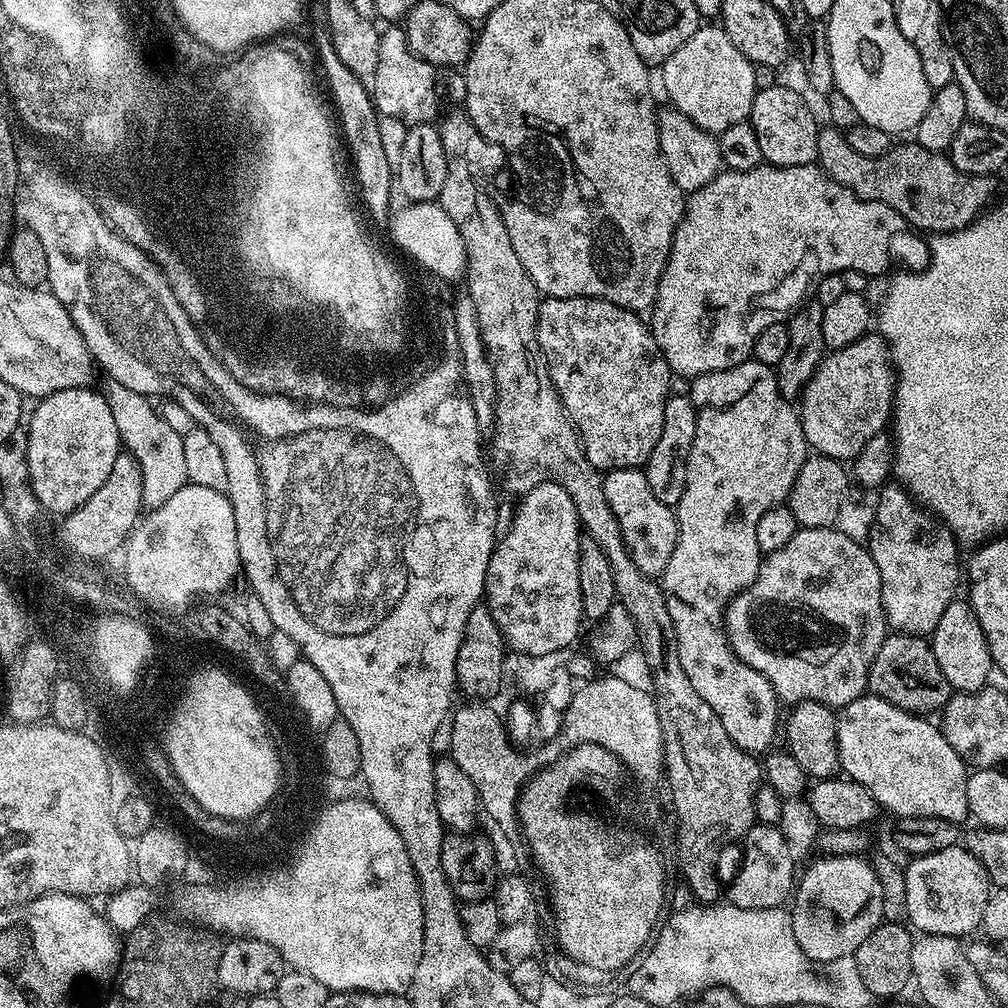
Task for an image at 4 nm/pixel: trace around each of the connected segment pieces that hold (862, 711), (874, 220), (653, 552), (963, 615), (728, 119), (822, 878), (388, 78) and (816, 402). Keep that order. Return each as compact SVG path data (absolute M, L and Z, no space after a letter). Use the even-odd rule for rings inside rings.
M865 694L857 698L854 702L845 704L842 711L839 713L836 722L836 741L838 742L838 754L840 755L840 766L843 775L847 779L853 780L855 784L860 784L873 796L877 805L881 809L889 808L892 812L897 812L897 817L903 818L905 816L929 816L930 818L942 818L948 820L951 824L959 825L960 820L968 820L970 813L968 810L968 803L966 802L966 782L970 775L969 765L964 763L964 759L959 756L954 750L954 746L950 746L950 742L946 742L943 731L935 723L932 724L931 719L925 718L920 714L913 714L902 710L898 706L894 706L890 702L886 702L882 698Z
M765 162L759 164L754 170L742 170L741 172L722 170L709 184L702 186L698 191L687 197L684 216L680 219L679 226L676 227L676 233L672 239L672 249L668 255L664 272L658 282L656 301L652 303L650 309L652 337L658 342L669 368L677 377L695 378L707 372L732 368L751 357L752 347L758 338L758 334L762 334L762 330L766 330L766 326L781 323L805 299L803 296L807 292L809 295L810 289L817 278L841 274L848 268L858 268L869 278L875 278L875 276L882 275L891 266L892 256L896 260L901 260L904 263L901 265L905 269L919 270L925 268L930 259L928 240L920 236L923 235L919 231L913 230L902 214L898 214L890 206L886 206L884 201L863 200L862 197L851 192L846 186L830 179L824 173L824 169L815 163L777 168L775 164Z
M619 468L607 473L604 476L604 489L606 502L622 530L626 550L630 558L634 558L634 566L638 566L638 570L647 576L663 577L666 562L670 562L670 554L674 554L674 546L678 542L675 511L654 498L654 490L650 490L650 482L640 468Z
M967 599L952 600L950 606L942 610L942 618L938 618L938 626L930 634L930 643L934 658L938 658L938 666L942 666L942 674L946 674L946 682L950 682L953 690L976 692L989 683L988 675L994 672L992 655L982 626Z
M700 27L693 36L686 38L686 42L682 42L682 46L678 46L678 50L674 50L674 54L670 54L670 58L662 65L662 71L664 71L666 96L670 102L678 102L678 94L696 96L698 90L706 90L706 108L710 114L714 114L714 120L698 122L700 118L696 116L700 116L700 108L702 108L700 102L694 104L692 110L698 112L692 112L694 116L690 118L690 122L694 122L702 130L718 134L726 130L726 126L734 126L734 122L742 122L751 117L752 103L758 91L755 72L757 69L743 56L738 47L734 46L722 27Z
M824 854L821 857L821 860L814 861L805 870L804 877L802 877L802 872L795 885L794 899L790 904L794 938L800 949L812 960L837 960L843 956L852 956L858 950L858 946L862 946L862 942L885 919L882 882L879 881L875 867L869 862L867 864L862 858L863 855L830 856Z
M388 26L381 31L374 92L377 97L380 95L382 99L392 103L391 111L396 116L412 124L427 124L437 119L436 111L440 108L440 100L436 97L435 75L437 73L432 65L425 60L419 60L410 51L403 27Z
M869 334L862 337L858 342L854 342L845 348L837 348L829 351L824 359L820 361L816 367L816 373L810 378L810 382L805 386L802 395L798 400L798 411L800 414L800 421L802 422L802 430L808 439L808 447L813 453L829 456L841 462L851 462L866 446L870 438L874 438L877 432L885 431L889 427L890 417L892 415L892 401L894 399L894 369L892 367L892 358L888 354L888 345L879 335Z

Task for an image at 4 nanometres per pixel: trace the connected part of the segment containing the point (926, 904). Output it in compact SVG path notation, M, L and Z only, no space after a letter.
M957 846L917 856L907 863L903 869L904 911L907 919L912 919L911 927L917 933L964 938L967 932L975 933L979 929L982 910L986 910L990 881L978 858L970 855L967 848Z

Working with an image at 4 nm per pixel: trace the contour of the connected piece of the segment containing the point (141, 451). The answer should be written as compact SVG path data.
M111 381L106 389L108 405L120 434L123 447L140 464L143 472L143 502L147 509L161 509L167 505L178 490L187 487L184 437L174 431L162 418L161 413L151 405L151 399L129 390L121 383Z

